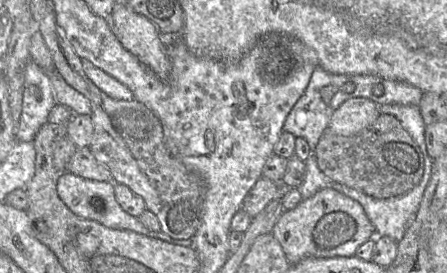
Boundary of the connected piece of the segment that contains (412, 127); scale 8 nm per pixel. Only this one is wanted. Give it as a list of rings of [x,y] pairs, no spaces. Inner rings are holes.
[[[377,104],[377,109],[379,114],[390,114],[394,116],[418,145],[422,156],[429,156],[424,137],[425,124],[421,116],[419,106]]]

